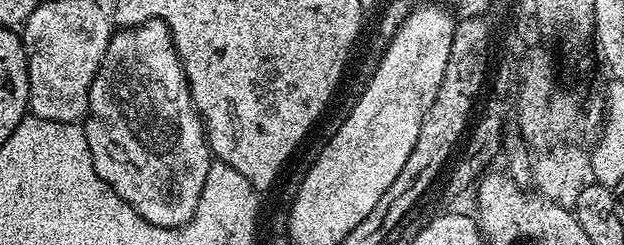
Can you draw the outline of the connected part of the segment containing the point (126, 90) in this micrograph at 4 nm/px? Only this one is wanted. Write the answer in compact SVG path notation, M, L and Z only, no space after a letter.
M145 21L142 25L122 27L111 36L108 51L92 79L90 111L85 118L84 128L88 139L88 151L92 151L92 167L96 167L96 175L100 175L100 179L104 179L104 183L108 183L108 187L112 187L112 191L116 191L116 195L120 195L120 199L124 199L139 215L148 219L148 223L165 229L178 229L193 219L196 207L200 203L200 195L206 186L212 154L210 152L210 142L206 140L206 126L198 115L198 109L195 107L190 94L182 61L178 57L172 35L163 21Z

